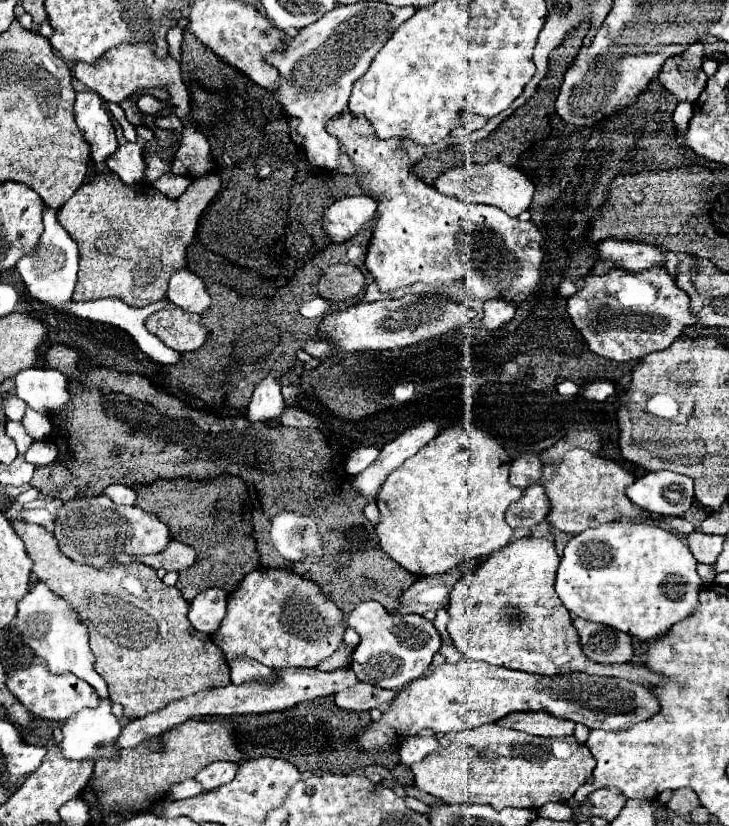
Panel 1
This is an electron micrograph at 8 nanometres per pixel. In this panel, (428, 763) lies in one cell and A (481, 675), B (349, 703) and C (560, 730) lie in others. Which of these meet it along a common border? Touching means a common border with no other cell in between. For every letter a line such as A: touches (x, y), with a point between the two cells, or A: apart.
A: touches (471, 728)
B: apart
C: touches (532, 734)

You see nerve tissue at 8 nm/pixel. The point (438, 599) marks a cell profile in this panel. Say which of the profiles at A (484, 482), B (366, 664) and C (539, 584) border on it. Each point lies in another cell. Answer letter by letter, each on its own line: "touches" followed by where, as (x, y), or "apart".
A: touches (439, 574)
B: touches (409, 613)
C: touches (455, 584)

